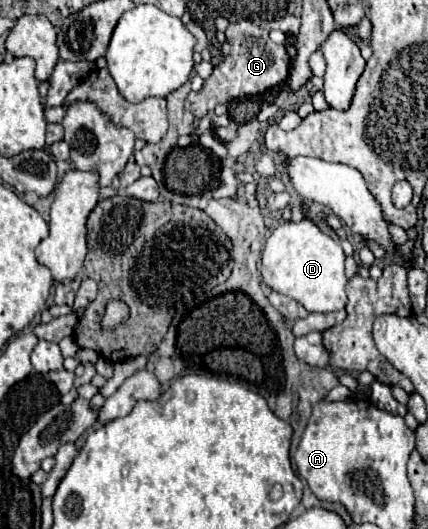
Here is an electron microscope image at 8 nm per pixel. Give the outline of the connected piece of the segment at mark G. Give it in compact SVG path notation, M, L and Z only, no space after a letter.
M241 20L229 24L225 36L227 36L225 46L221 46L225 60L213 68L213 74L203 84L203 92L209 98L217 102L229 102L241 96L255 96L263 94L267 88L283 84L289 78L289 66L291 66L289 54L285 46L277 46L275 42L271 42L267 30L259 28L251 20Z

